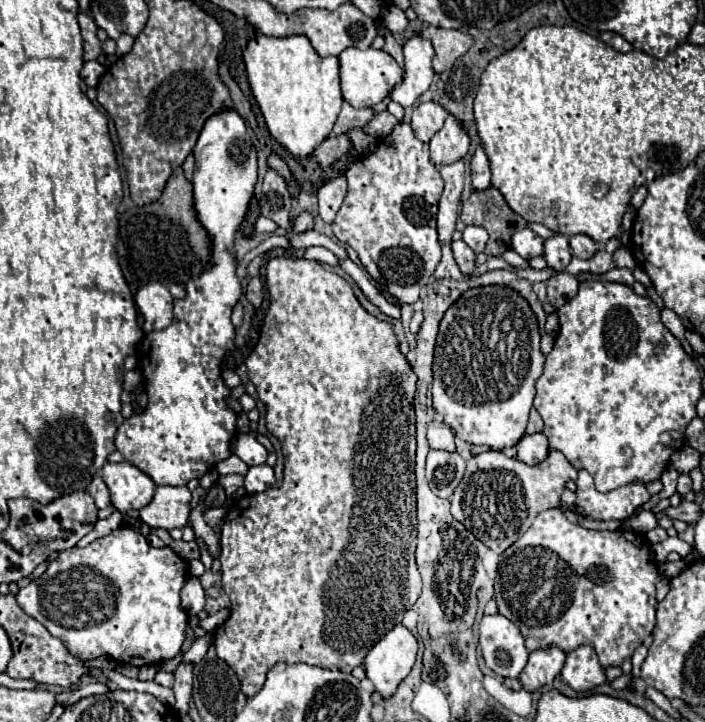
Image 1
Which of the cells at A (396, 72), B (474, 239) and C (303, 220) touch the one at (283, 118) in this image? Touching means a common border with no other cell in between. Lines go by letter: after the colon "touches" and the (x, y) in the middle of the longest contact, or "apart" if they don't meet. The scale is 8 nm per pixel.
A: touches (339, 78)
B: apart
C: apart

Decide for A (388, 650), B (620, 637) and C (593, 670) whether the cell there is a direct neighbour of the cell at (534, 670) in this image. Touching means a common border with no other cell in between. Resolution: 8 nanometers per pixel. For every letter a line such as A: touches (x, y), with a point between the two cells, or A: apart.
A: apart
B: touches (548, 648)
C: touches (563, 665)

